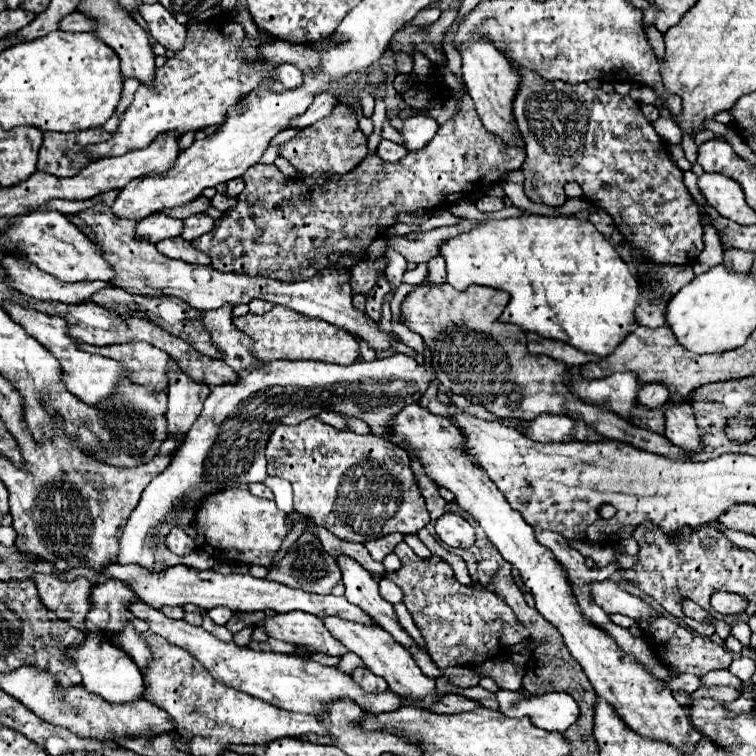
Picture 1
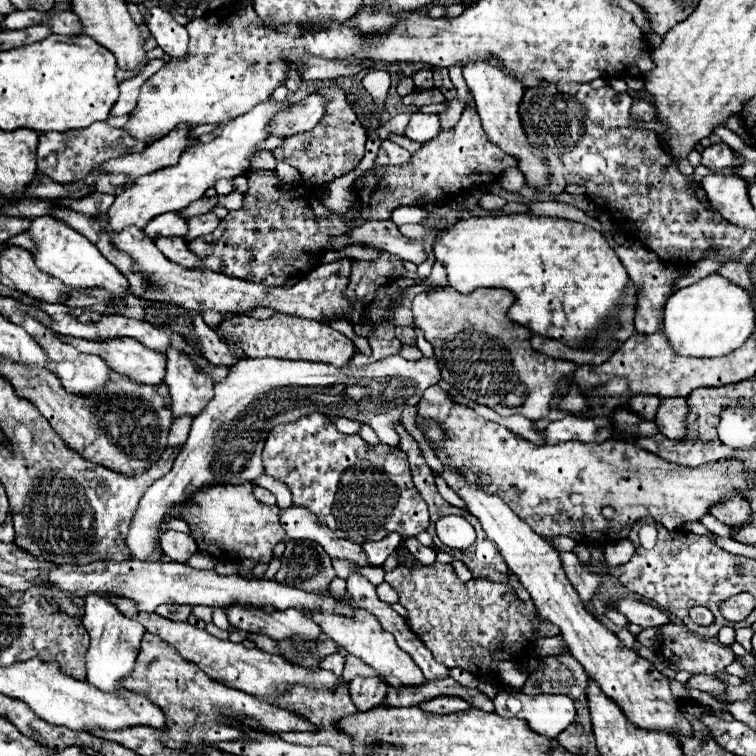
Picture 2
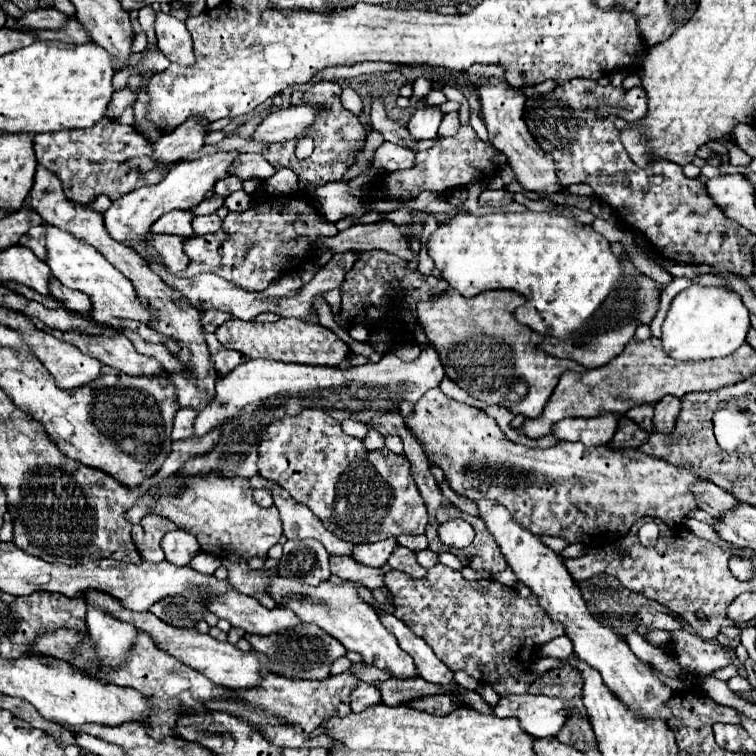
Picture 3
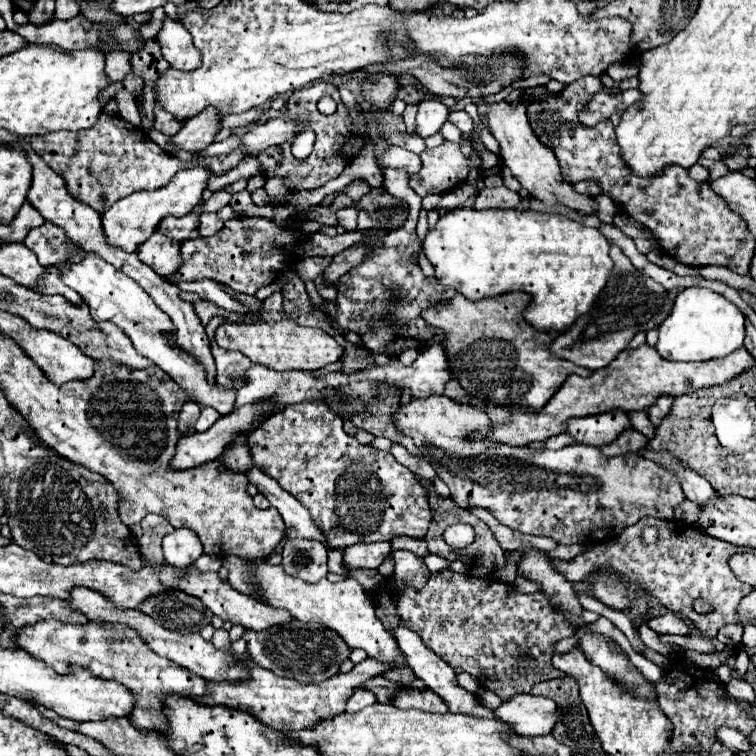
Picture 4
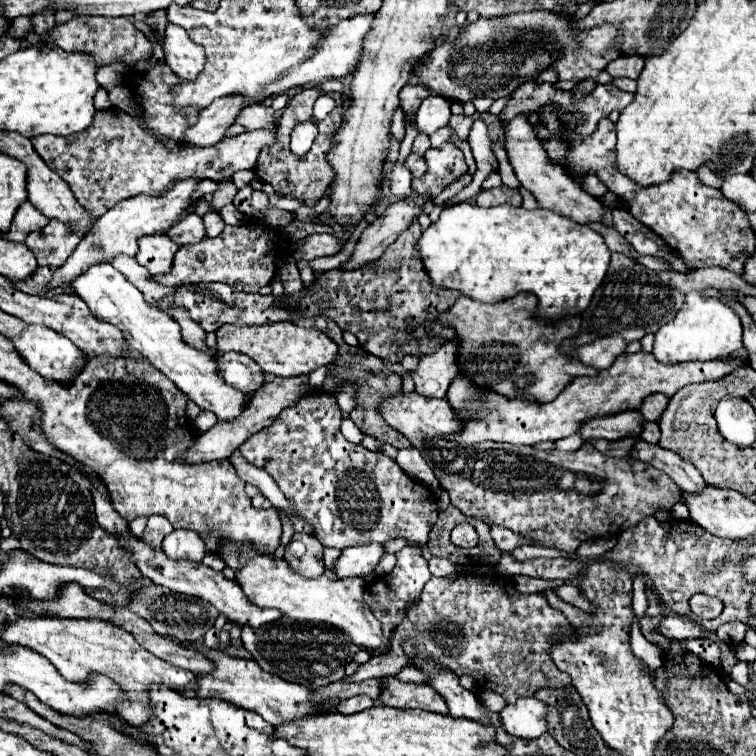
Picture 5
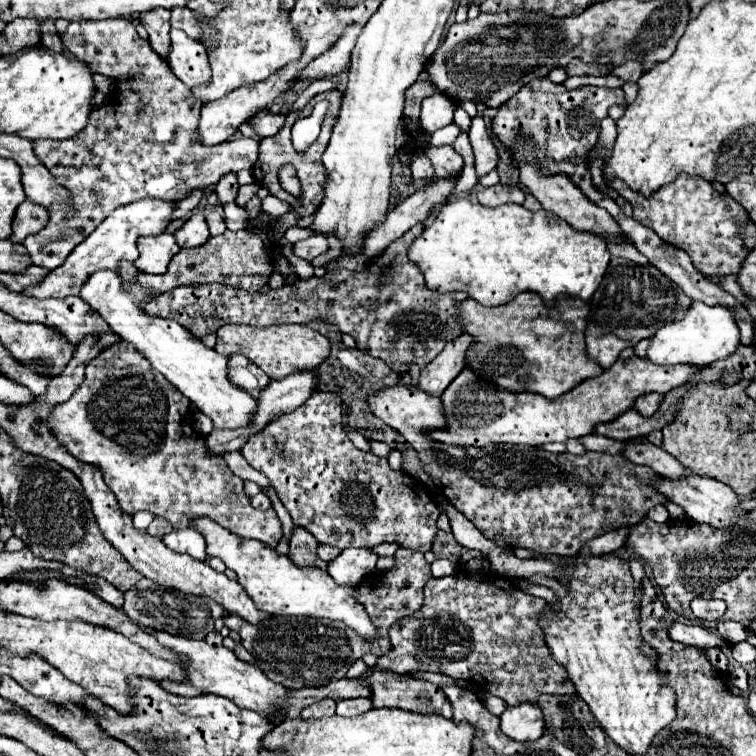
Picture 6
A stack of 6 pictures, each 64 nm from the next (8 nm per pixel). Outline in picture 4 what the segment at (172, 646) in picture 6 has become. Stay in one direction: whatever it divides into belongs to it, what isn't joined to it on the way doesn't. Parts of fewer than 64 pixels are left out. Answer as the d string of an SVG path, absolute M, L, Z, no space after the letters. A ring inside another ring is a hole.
M368 658L368 660L360 662L360 664L356 664L348 674L334 676L332 680L324 680L320 684L300 684L296 680L280 678L280 676L260 668L252 660L248 660L246 666L248 666L248 674L250 676L246 680L242 680L240 684L206 682L206 694L200 696L200 702L204 702L204 704L224 704L224 706L230 706L230 708L236 708L236 710L244 710L244 712L256 716L266 726L272 726L278 732L312 728L320 720L332 718L332 716L344 712L346 700L352 696L352 692L362 682L366 682L366 680L370 680L374 676L380 676L380 674L384 674L384 672L388 672L392 668L386 662L378 662L378 660L370 660Z

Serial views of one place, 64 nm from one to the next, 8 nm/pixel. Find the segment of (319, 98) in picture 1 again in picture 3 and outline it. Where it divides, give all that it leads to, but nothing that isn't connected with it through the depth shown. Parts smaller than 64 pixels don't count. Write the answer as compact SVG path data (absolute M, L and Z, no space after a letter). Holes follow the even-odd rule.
M290 106L290 108L280 108L270 112L264 122L256 128L252 140L262 142L262 144L272 144L272 142L286 142L294 140L304 134L304 128L308 128L314 118L316 110L312 106Z

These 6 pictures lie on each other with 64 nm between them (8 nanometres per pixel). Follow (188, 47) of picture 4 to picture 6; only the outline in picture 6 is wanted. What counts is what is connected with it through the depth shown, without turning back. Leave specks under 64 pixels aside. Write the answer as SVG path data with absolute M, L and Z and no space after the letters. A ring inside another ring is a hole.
M176 28L170 30L170 38L172 50L168 54L168 64L174 76L178 76L178 80L182 80L188 88L208 84L212 70L208 64L206 48L198 40L190 38L186 32L180 32Z

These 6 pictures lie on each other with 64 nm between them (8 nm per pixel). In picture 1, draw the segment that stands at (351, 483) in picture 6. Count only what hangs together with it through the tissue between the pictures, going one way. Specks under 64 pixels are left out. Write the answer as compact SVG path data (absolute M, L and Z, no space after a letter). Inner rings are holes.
M312 416L296 426L276 428L266 444L264 454L268 460L268 476L278 476L292 484L294 510L306 514L316 524L328 528L334 536L342 540L364 544L368 540L376 540L392 532L416 534L430 522L406 450L384 438L378 438L374 434L358 436L352 430L342 432L332 428L330 424L324 424L318 416Z

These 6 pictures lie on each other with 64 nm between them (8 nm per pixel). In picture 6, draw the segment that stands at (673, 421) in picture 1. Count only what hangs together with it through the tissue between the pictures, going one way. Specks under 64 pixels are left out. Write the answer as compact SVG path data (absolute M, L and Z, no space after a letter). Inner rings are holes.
M652 392L652 394L642 394L642 396L634 402L634 410L638 410L642 416L652 416L652 414L658 410L658 406L662 404L662 400L664 400L664 396L662 396L662 394L656 394L656 392Z

